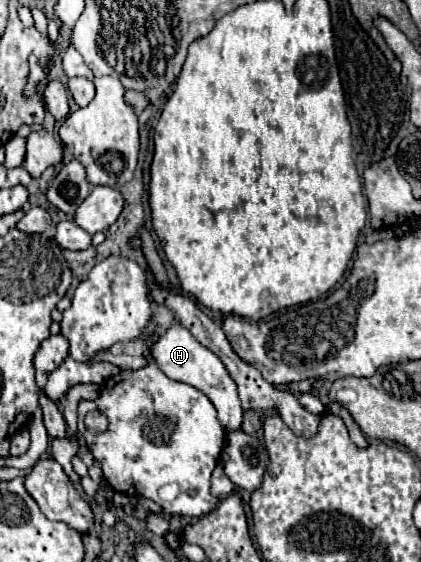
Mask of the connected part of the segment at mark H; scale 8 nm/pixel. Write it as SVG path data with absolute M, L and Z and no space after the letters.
M171 325L165 333L161 333L157 337L157 341L153 341L151 349L151 359L161 367L161 371L175 381L183 381L187 385L193 385L195 389L203 391L211 403L215 405L217 413L219 413L219 421L227 431L237 431L243 419L243 409L239 403L239 395L237 395L237 387L233 383L233 379L229 377L225 365L221 363L221 359L209 351L207 347L203 347L191 333L189 329L177 325Z

